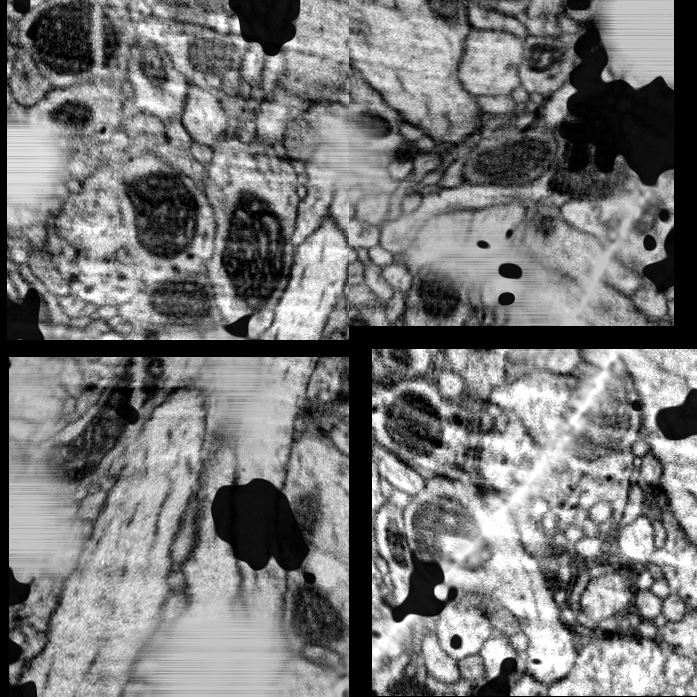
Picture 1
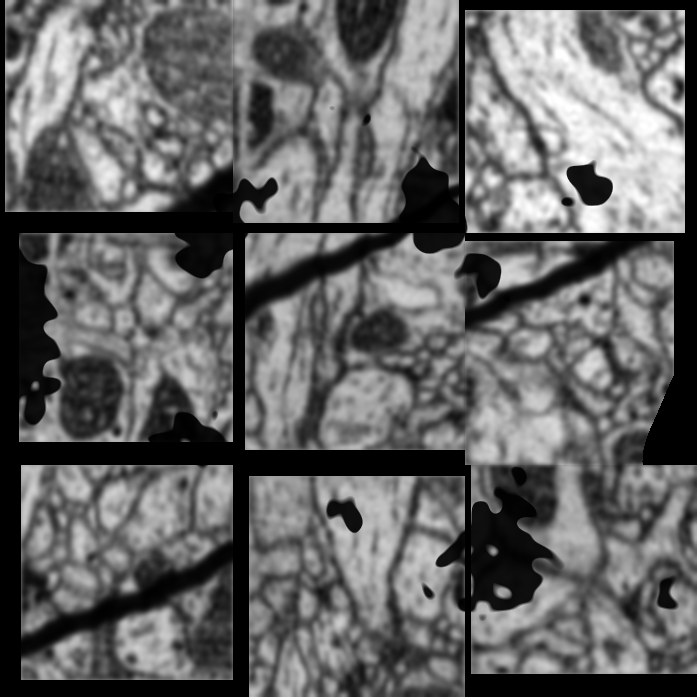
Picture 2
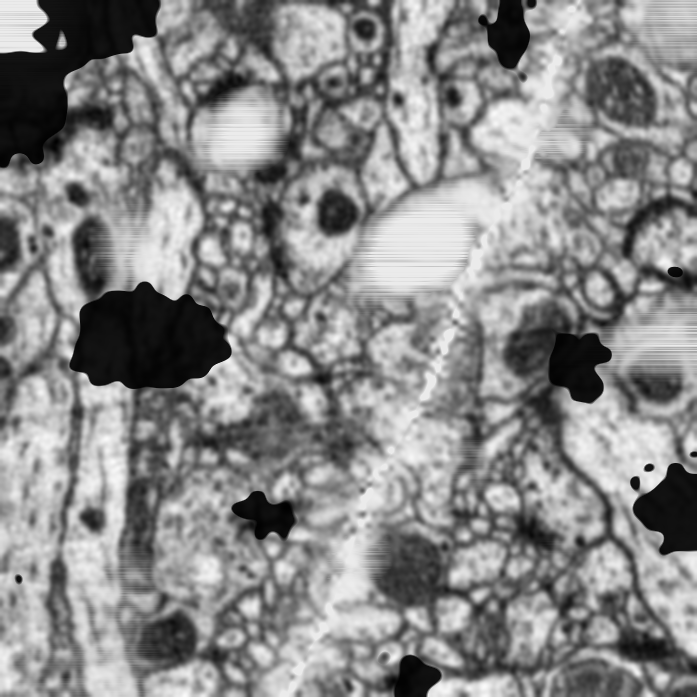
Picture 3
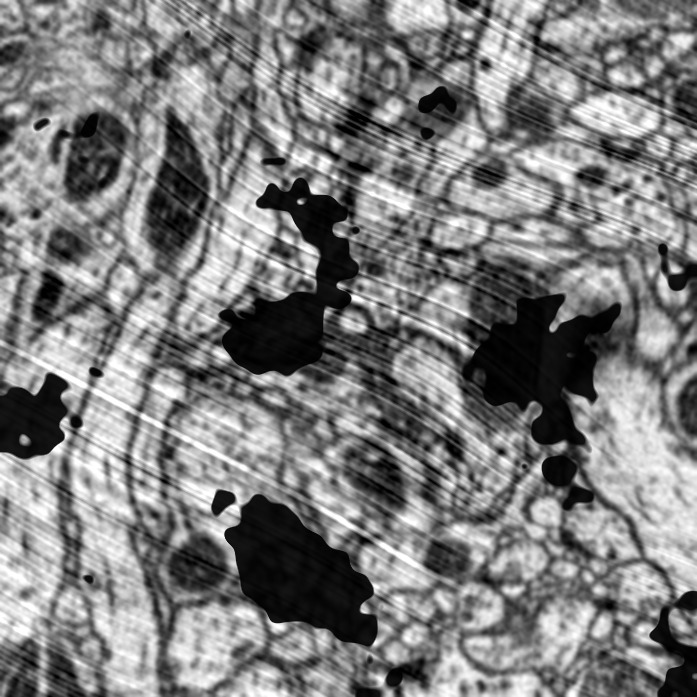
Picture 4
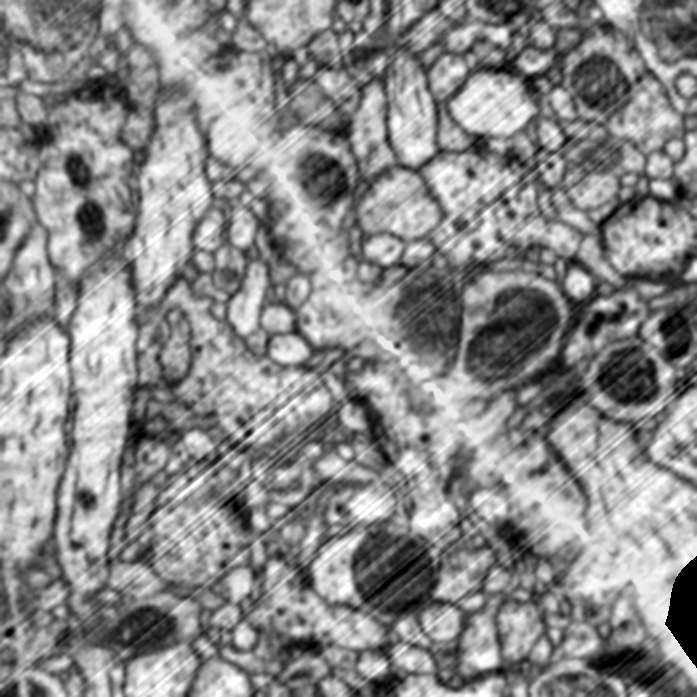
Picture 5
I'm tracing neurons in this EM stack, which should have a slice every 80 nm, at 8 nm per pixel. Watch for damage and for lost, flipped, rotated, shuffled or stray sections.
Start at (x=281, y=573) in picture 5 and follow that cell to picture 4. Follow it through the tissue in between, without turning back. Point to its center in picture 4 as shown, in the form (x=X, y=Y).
(x=402, y=608)

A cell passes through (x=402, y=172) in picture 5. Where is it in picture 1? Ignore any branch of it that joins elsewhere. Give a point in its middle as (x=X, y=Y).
(x=548, y=239)

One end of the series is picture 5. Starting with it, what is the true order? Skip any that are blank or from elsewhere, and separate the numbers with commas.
5, 3, 4, 2, 1

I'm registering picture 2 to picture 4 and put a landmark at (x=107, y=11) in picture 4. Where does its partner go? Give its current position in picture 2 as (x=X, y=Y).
(x=86, y=272)

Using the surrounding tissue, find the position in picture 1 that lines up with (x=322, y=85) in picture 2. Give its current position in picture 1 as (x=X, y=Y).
(x=214, y=318)

